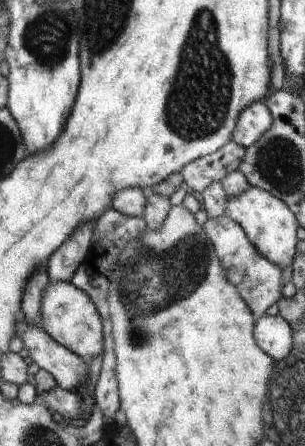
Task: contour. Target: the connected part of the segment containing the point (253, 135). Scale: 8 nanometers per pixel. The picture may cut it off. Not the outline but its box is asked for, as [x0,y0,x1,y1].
[232,102,273,149]

